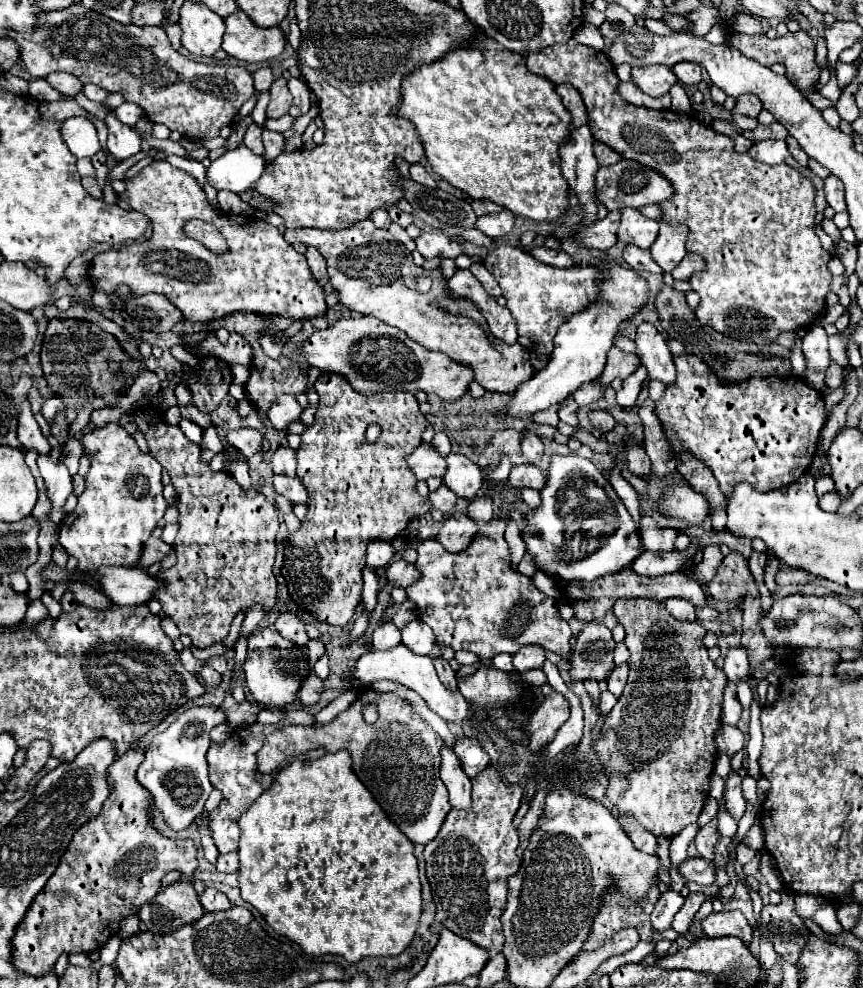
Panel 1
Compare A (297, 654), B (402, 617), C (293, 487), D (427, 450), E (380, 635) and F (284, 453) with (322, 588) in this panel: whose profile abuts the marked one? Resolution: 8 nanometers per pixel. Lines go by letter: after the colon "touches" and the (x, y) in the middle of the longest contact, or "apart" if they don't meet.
A: apart
B: apart
C: touches (304, 486)
D: touches (407, 464)
E: apart
F: touches (295, 463)

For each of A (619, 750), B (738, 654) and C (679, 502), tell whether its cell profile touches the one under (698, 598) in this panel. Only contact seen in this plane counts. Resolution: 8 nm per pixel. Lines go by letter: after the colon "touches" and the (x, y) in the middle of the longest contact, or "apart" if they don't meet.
A: touches (636, 597)
B: apart
C: apart

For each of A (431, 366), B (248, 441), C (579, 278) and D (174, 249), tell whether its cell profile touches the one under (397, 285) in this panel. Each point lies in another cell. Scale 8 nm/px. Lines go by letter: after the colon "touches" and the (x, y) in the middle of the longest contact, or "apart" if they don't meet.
A: touches (421, 344)
B: apart
C: touches (523, 346)
D: touches (286, 240)

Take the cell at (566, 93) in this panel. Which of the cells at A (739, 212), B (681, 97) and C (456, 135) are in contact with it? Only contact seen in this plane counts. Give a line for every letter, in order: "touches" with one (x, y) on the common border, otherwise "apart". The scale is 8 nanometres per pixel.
A: touches (580, 96)
B: apart
C: touches (563, 105)

